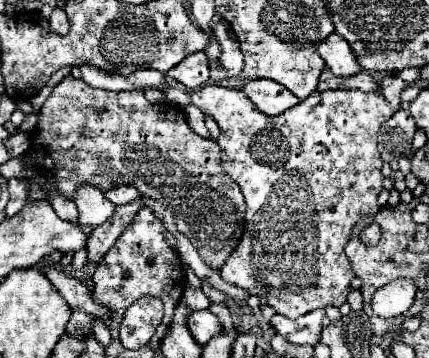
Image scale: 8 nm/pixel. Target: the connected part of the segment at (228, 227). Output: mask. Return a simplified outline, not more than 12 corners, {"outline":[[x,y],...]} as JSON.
{"outline":[[64,76],[34,168],[130,184],[220,270],[246,202],[174,104]]}

